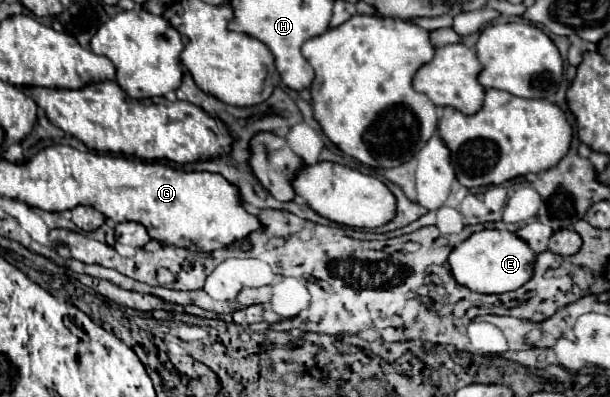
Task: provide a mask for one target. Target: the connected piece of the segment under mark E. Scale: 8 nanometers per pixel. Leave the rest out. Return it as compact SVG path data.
M484 229L472 233L448 255L450 273L454 275L454 279L476 293L488 293L488 295L514 291L520 285L524 285L534 273L534 261L536 253L520 237L516 237L510 231L498 231L498 229Z

